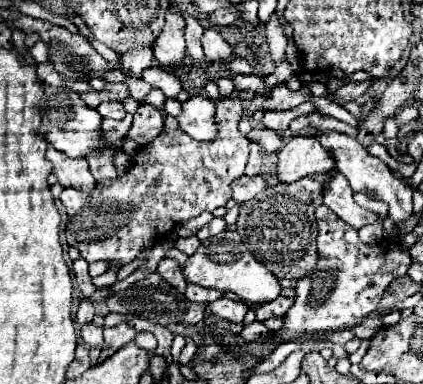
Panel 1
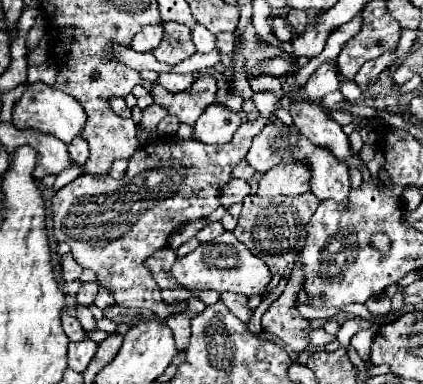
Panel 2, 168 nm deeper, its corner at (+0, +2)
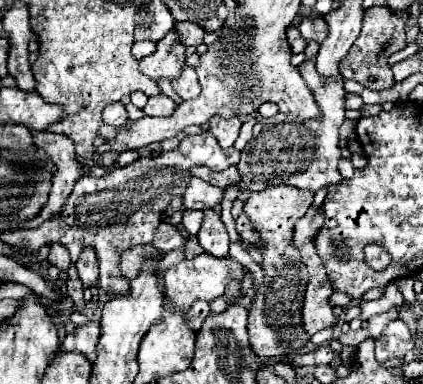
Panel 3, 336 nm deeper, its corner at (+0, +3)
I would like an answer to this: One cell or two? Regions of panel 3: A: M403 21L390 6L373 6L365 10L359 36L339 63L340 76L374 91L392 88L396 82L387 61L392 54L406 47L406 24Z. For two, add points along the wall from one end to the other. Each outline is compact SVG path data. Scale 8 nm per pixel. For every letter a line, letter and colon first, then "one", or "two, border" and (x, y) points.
A: one

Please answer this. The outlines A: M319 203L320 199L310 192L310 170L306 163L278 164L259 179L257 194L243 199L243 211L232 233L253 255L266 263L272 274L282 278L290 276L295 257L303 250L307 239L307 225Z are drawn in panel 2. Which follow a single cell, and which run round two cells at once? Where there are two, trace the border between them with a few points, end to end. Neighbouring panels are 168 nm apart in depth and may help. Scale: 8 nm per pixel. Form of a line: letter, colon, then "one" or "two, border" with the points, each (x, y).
A: two, border (309, 192), (293, 197), (288, 195), (268, 197), (256, 194)

